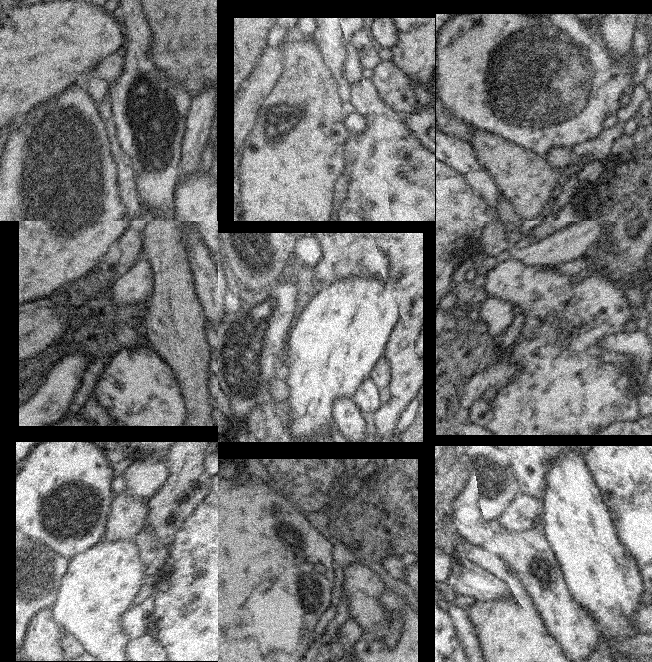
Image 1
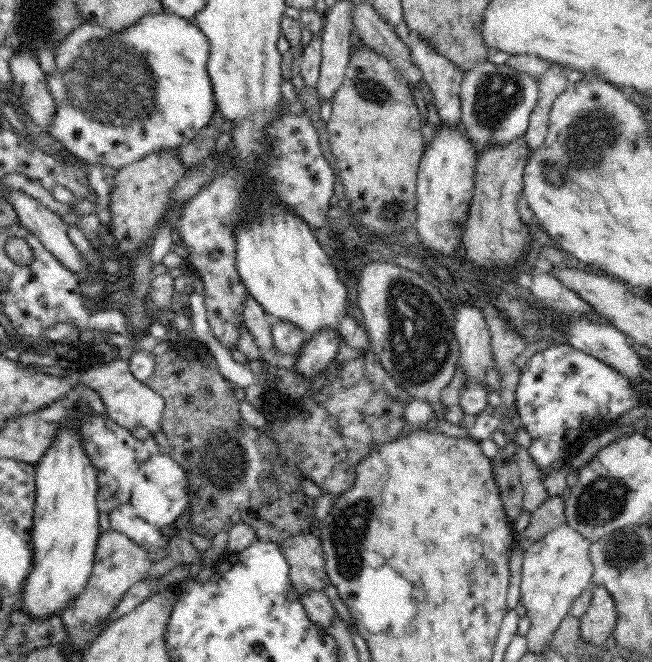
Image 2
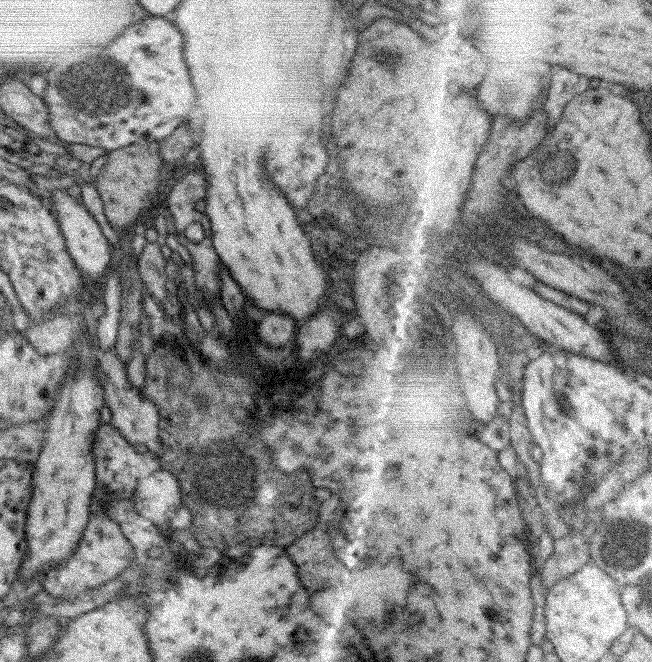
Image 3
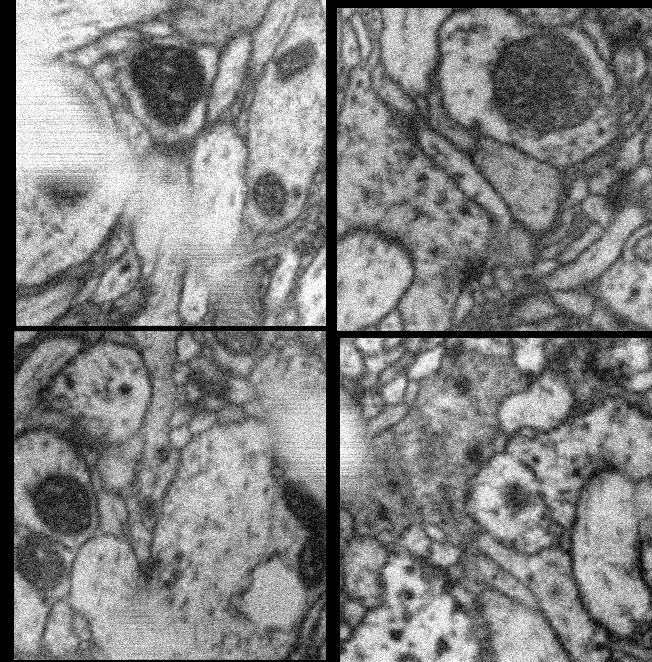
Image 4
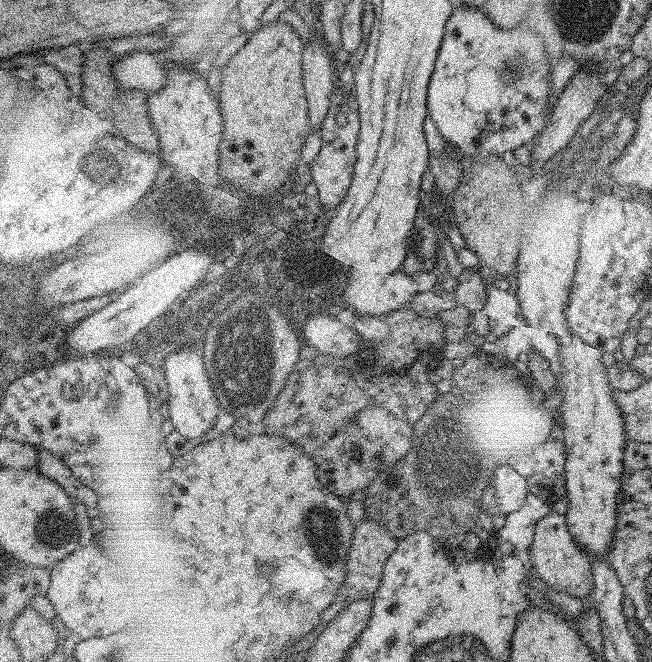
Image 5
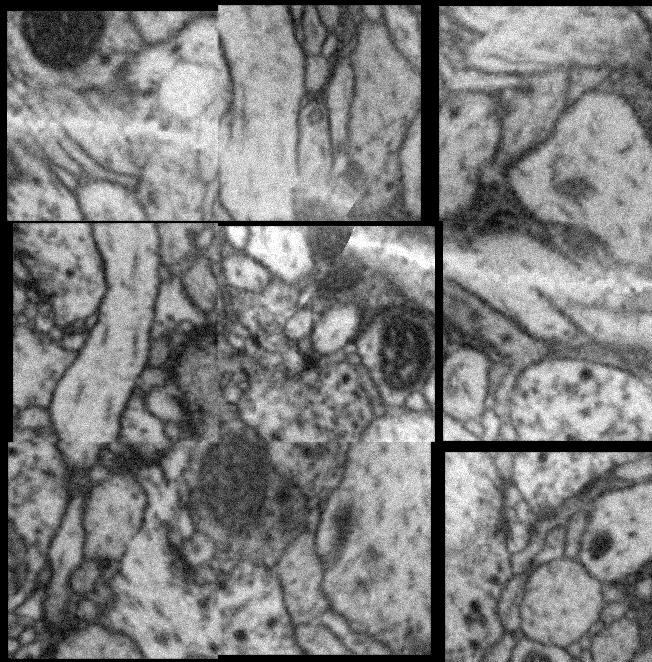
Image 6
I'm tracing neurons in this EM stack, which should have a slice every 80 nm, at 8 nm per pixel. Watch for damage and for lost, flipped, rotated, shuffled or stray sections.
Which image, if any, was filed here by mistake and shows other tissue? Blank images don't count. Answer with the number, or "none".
none

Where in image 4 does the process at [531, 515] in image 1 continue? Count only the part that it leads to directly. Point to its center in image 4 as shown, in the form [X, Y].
[548, 533]

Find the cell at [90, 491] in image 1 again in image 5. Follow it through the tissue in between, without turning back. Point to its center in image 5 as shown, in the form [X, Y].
[33, 518]

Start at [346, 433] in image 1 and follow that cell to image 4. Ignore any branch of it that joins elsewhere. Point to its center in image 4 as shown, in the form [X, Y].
[349, 361]

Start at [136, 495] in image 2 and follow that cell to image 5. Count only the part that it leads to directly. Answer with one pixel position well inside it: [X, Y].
[512, 491]

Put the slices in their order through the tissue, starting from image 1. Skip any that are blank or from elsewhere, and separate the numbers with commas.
1, 4, 2, 3, 5, 6

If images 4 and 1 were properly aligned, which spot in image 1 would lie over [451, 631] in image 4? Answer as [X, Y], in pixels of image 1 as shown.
[452, 643]

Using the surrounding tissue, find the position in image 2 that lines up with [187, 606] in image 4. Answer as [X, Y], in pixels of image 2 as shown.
[469, 604]

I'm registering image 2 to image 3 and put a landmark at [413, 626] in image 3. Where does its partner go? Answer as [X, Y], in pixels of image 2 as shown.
[406, 625]

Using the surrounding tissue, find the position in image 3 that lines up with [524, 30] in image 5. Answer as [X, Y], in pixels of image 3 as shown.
[84, 57]

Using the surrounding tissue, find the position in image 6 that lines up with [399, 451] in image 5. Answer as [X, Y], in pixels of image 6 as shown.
[279, 461]

